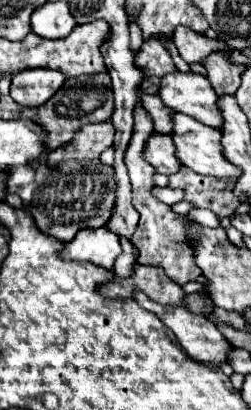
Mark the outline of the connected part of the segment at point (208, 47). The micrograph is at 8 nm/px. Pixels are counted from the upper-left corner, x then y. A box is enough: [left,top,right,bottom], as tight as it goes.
[173,25,229,63]

